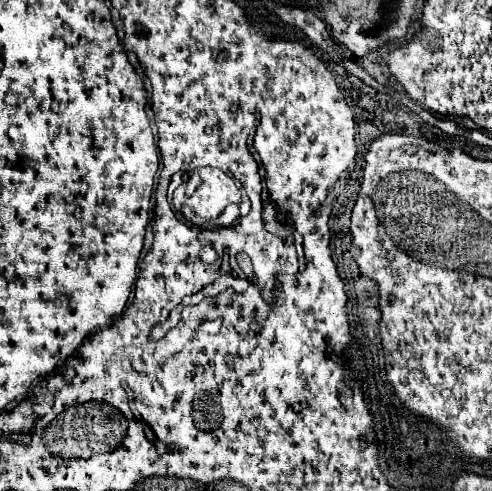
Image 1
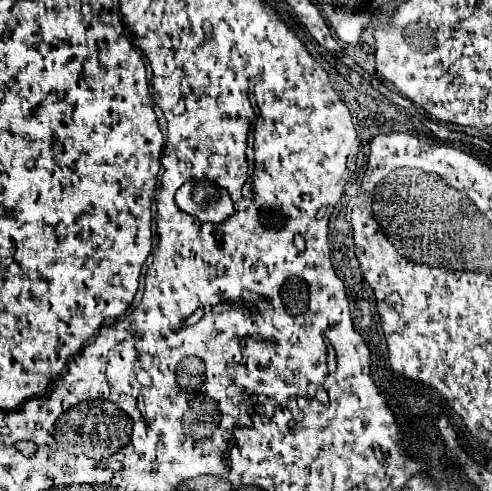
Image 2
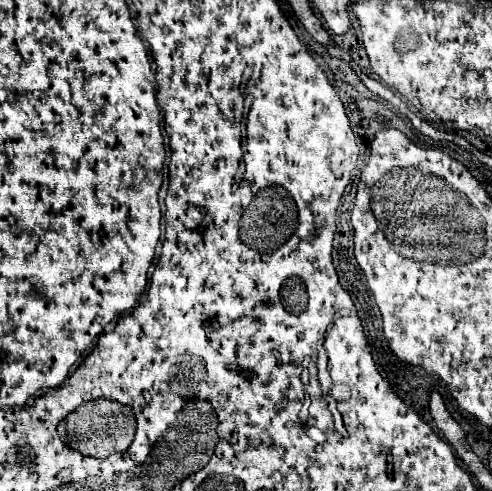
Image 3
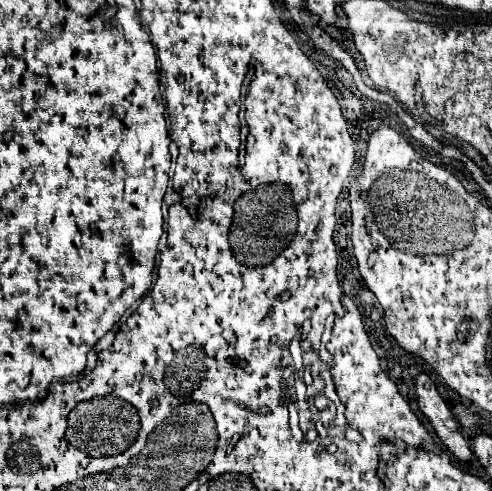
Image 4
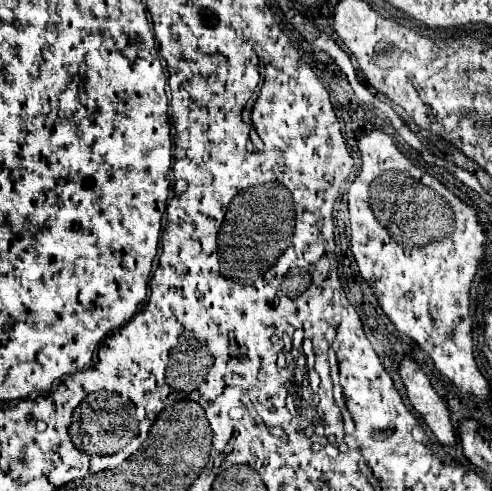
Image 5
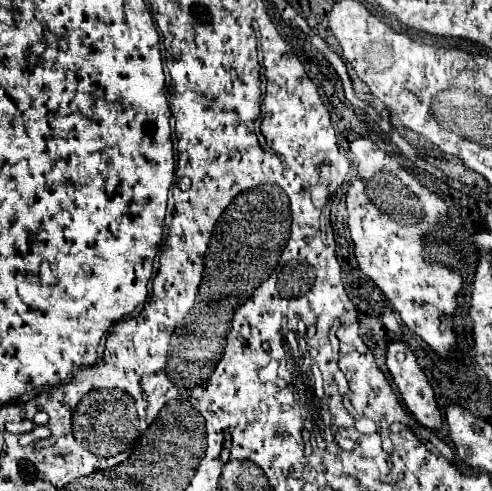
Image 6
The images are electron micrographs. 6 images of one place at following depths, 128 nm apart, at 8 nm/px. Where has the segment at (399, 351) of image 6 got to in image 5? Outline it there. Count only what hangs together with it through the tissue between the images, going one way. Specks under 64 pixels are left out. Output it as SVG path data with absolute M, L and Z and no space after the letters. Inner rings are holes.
M404 358L404 362L400 364L400 376L406 386L410 404L420 412L420 416L434 432L434 436L440 440L440 444L454 448L458 438L450 420L450 412L442 402L442 398L432 388L426 374L420 370L420 366L414 360Z

